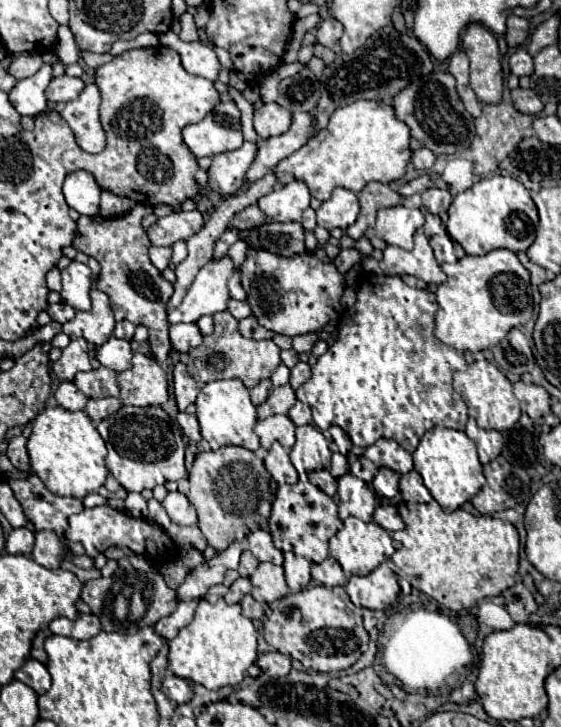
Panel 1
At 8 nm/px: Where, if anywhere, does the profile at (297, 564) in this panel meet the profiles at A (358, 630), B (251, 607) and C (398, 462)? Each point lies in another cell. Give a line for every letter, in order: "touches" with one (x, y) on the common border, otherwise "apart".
A: touches (301, 590)
B: apart
C: apart

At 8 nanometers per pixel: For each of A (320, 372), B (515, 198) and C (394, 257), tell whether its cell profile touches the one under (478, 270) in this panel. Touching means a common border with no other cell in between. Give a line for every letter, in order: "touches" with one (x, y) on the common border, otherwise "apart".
A: touches (433, 326)
B: touches (489, 251)
C: touches (445, 275)

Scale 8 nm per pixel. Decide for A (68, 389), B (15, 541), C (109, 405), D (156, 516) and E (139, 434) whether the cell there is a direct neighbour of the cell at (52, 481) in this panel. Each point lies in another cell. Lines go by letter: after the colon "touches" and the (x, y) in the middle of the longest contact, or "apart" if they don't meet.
A: touches (67, 409)
B: apart
C: touches (90, 417)
D: apart
E: touches (106, 448)

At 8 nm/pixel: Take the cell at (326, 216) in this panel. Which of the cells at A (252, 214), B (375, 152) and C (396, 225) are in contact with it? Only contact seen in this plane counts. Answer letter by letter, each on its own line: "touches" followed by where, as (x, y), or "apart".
A: apart
B: touches (339, 187)
C: apart

